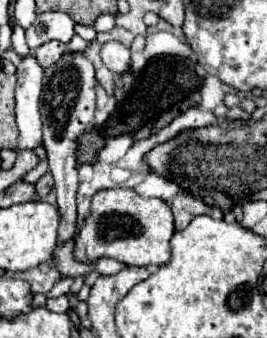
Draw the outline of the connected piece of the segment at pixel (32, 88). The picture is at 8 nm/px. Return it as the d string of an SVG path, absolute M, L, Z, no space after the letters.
M28 55L20 61L16 79L16 125L18 125L18 147L16 151L36 149L42 145L42 121L40 121L40 93L42 93L42 67Z

